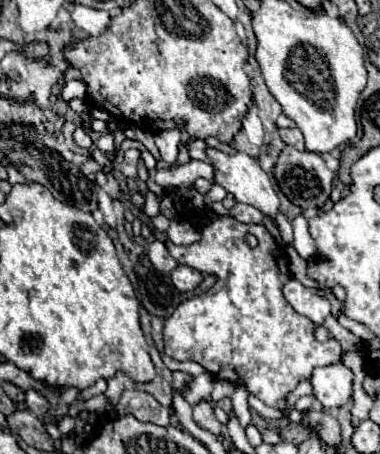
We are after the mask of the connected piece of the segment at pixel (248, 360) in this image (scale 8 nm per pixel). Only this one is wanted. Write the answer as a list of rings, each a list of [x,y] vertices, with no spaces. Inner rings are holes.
[[[218,216],[202,228],[202,242],[190,246],[170,246],[170,254],[178,260],[178,264],[188,264],[202,274],[218,276],[218,282],[214,284],[214,288],[210,288],[210,292],[184,300],[164,322],[164,354],[168,354],[170,358],[178,362],[198,362],[216,378],[234,378],[264,404],[280,410],[286,406],[286,396],[298,386],[300,380],[310,378],[316,366],[336,364],[342,358],[340,344],[334,338],[330,338],[328,342],[318,342],[314,338],[314,322],[300,316],[286,302],[282,286],[292,278],[288,260],[262,224],[242,224],[236,222],[232,216]],[[216,230],[224,230],[226,238],[216,240]],[[246,234],[254,234],[258,238],[256,248],[248,246]]]

